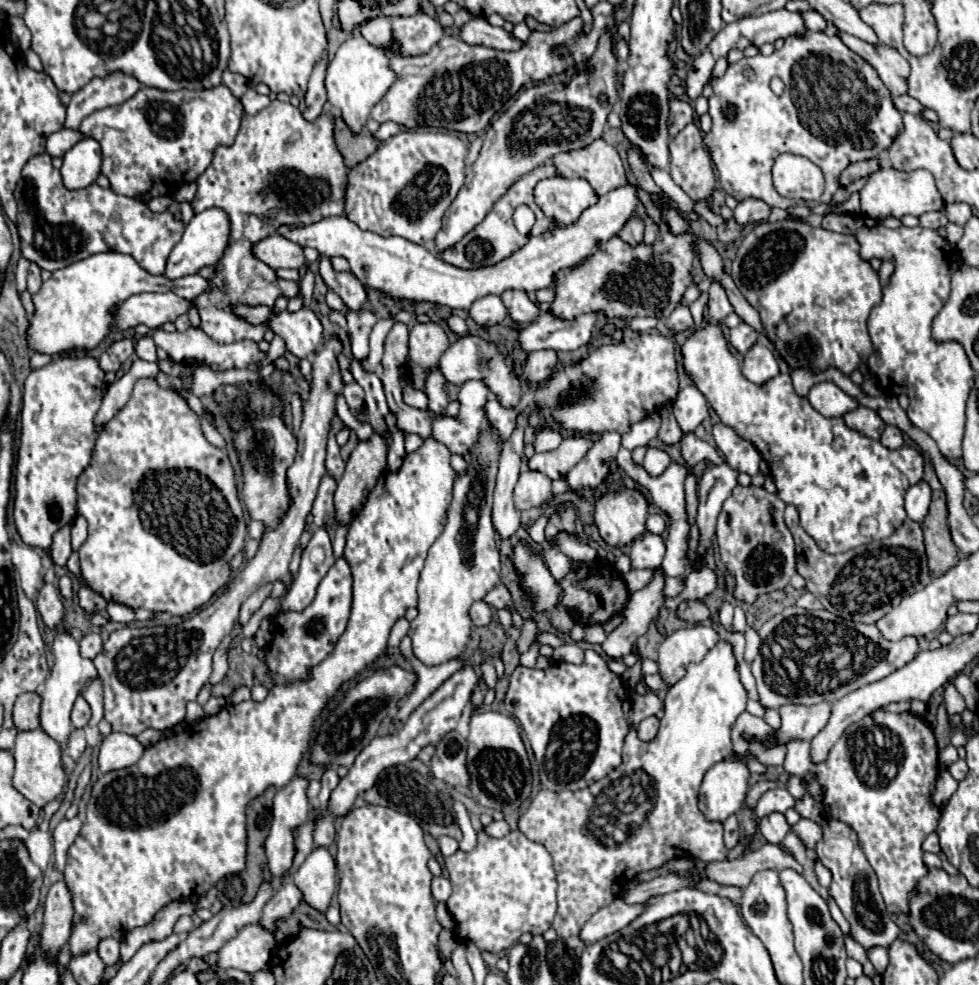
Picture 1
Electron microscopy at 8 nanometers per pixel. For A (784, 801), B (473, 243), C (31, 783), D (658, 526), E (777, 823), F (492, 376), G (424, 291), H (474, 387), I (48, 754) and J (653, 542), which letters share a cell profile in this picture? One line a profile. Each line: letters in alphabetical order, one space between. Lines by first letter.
A
B
C I
D
E
F
G
H
J

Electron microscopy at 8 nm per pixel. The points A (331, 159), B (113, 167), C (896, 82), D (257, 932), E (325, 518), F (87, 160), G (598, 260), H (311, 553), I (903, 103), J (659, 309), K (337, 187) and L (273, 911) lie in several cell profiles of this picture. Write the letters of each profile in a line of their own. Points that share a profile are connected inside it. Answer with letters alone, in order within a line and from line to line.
A K
B
C
D
E
F
G J
H
I
L

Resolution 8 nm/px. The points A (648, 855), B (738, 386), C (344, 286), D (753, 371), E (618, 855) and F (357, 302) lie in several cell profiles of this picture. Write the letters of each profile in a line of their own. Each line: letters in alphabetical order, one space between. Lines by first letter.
A E
B
C F
D

